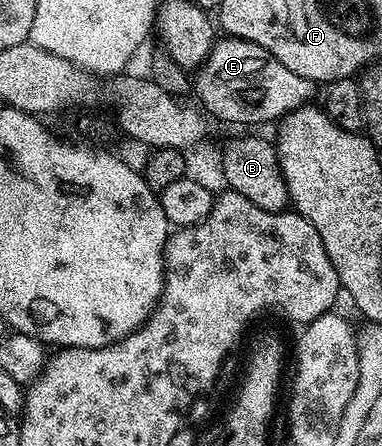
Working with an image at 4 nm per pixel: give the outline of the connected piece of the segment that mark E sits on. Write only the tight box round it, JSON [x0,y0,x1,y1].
[194,37,311,124]

